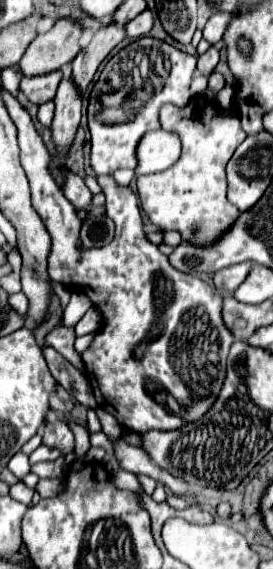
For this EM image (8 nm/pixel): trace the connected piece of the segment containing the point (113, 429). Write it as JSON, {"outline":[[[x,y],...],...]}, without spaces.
{"outline":[[[96,407],[96,413],[98,413],[98,419],[100,419],[100,423],[102,423],[102,431],[104,431],[108,437],[112,437],[112,439],[122,437],[122,427],[120,427],[118,421],[114,419],[114,415],[106,413],[106,411],[100,409],[100,407]]]}

